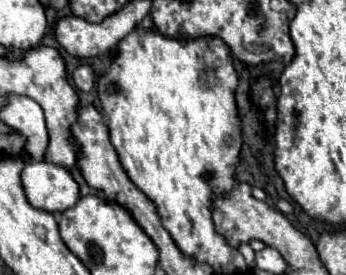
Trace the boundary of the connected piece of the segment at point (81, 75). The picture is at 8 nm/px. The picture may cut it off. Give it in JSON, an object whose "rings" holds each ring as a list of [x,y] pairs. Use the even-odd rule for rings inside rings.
{"rings":[[[80,65],[80,67],[72,73],[72,79],[74,79],[74,83],[76,83],[78,89],[92,89],[92,87],[94,87],[94,81],[96,81],[94,71],[92,71],[90,65]]]}

